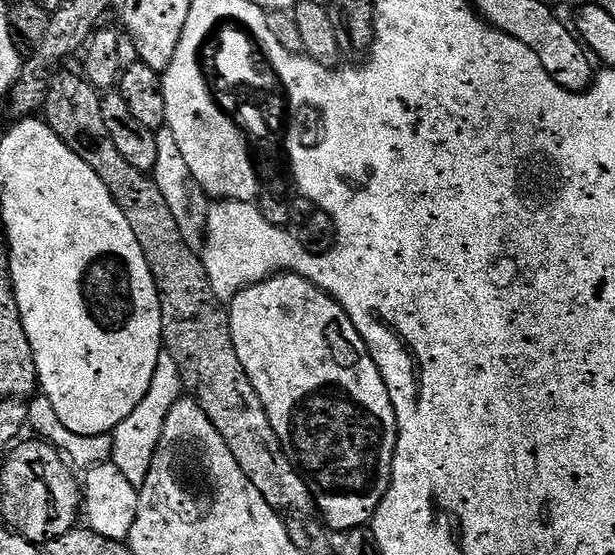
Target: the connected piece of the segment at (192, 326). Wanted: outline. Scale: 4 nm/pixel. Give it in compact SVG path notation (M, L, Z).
M80 70L60 71L50 78L43 118L72 151L79 153L79 157L99 173L123 209L131 229L135 229L135 237L147 257L159 293L163 347L174 358L184 390L197 400L211 425L219 429L219 437L227 441L231 457L239 461L239 469L243 469L247 481L263 493L263 501L279 513L308 516L315 507L309 484L286 455L267 417L267 409L263 409L263 401L259 401L259 393L255 393L235 353L228 312L217 300L220 299L218 292L211 289L202 256L189 251L189 243L185 240L188 238L179 229L167 201L157 192L156 182L127 165L119 149L115 149L107 125L103 125L101 95L97 88L85 80Z

